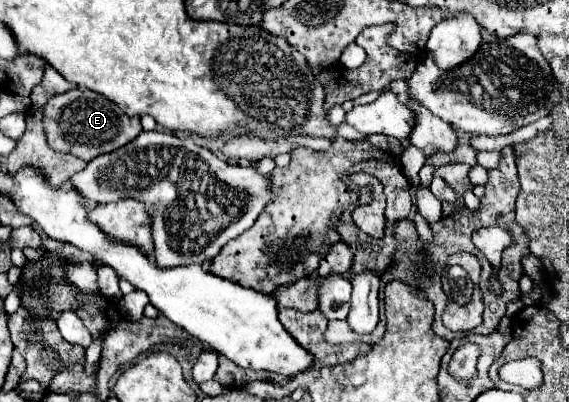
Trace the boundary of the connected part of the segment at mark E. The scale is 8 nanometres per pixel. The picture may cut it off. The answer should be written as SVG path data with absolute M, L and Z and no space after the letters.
M75 88L65 94L51 96L43 106L43 126L47 142L55 152L67 152L85 162L99 154L121 148L143 130L139 116L127 116L121 108L117 108L115 102L85 88Z

